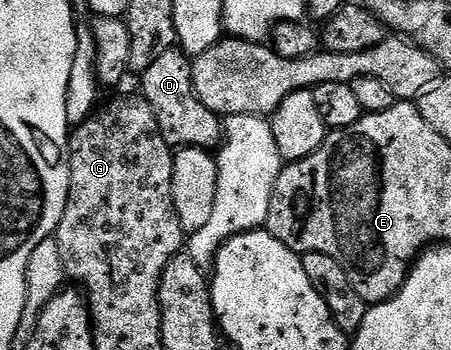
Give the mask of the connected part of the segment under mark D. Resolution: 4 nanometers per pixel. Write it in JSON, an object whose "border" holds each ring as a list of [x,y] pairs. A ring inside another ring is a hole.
{"border":[[[176,47],[165,51],[155,62],[141,74],[143,89],[141,95],[153,107],[161,135],[167,144],[179,149],[206,149],[215,151],[223,141],[223,121],[218,113],[209,111],[193,87],[193,61],[182,49]]]}

